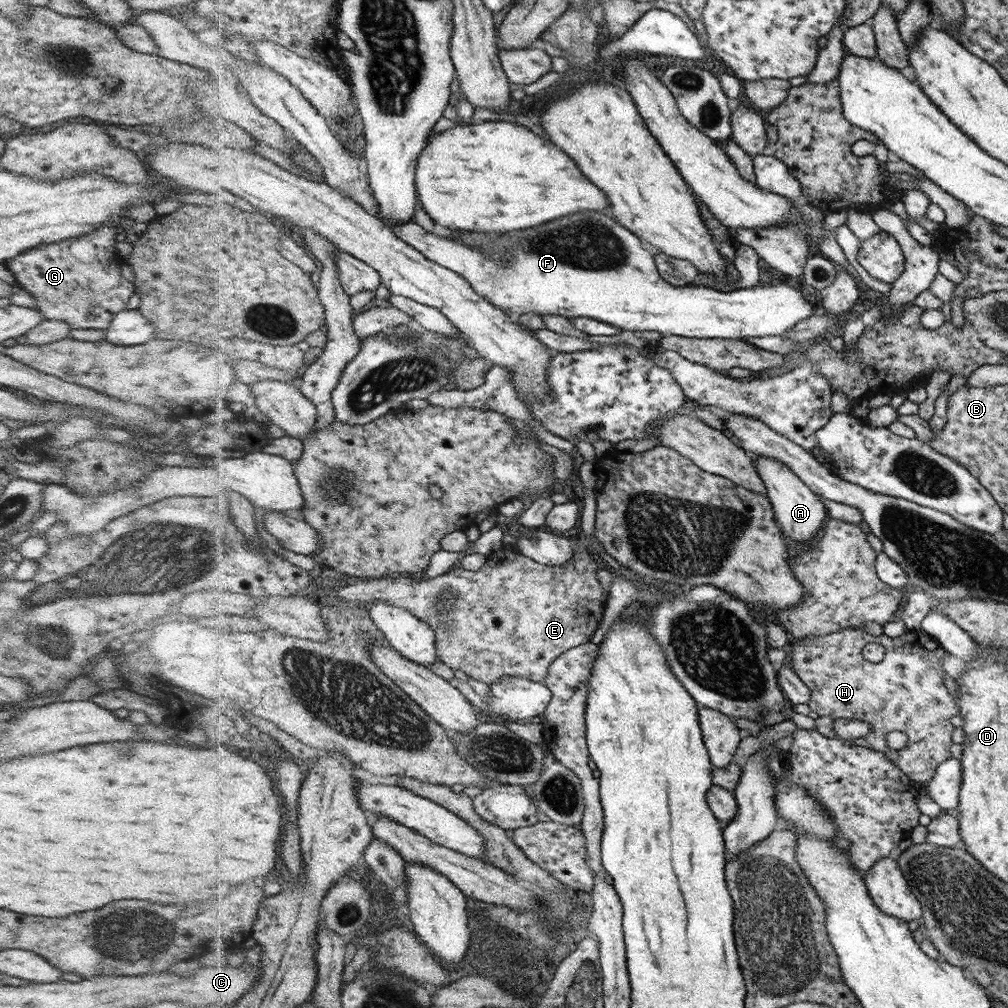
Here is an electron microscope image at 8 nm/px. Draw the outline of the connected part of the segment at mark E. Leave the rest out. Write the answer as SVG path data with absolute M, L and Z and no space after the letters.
M576 532L566 534L574 543L575 557L562 566L544 565L524 556L518 550L500 549L487 557L486 564L480 570L464 570L459 566L444 576L425 581L408 576L373 578L371 581L360 581L339 588L336 594L343 600L343 604L384 601L412 610L437 630L441 660L452 669L461 669L474 680L490 685L502 677L511 676L542 682L558 656L590 642L604 616L606 596L602 594L596 576L599 566L594 564L586 546L578 542L575 534Z

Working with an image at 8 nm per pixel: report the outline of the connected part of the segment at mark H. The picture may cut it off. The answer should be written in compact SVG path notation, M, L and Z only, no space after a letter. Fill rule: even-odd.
M843 629L830 635L791 641L787 658L794 673L812 692L807 702L811 711L820 717L868 723L872 730L865 739L870 748L883 752L911 781L924 785L933 779L938 765L951 758L950 718L959 714L959 707L944 686L946 672L940 660L944 653L940 654L939 642L918 631L906 631L892 639L884 633L872 636L864 629ZM870 642L882 644L886 649L884 660L878 664L862 656L862 649ZM894 731L908 736L904 750L892 751L888 746L886 735Z

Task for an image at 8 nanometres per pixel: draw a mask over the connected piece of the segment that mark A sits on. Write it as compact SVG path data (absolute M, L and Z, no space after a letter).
M762 455L755 456L754 461L756 472L760 474L768 489L766 495L769 496L770 504L773 505L774 518L780 522L782 532L792 540L796 540L798 544L812 540L816 532L820 530L820 526L824 524L824 516L826 516L826 508L822 506L823 502L818 500L818 494L793 469L782 464L782 461Z

